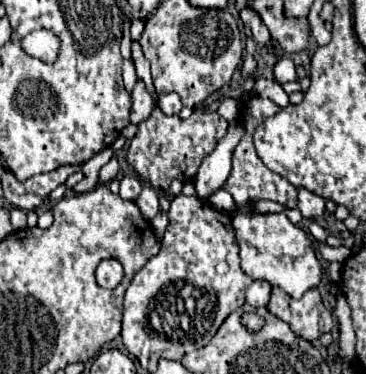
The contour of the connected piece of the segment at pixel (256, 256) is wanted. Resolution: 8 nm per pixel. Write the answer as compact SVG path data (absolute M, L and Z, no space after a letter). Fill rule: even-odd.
M234 213L232 229L236 233L236 241L240 247L242 269L252 279L268 281L270 285L278 285L290 297L300 299L308 289L314 289L322 281L322 265L314 251L314 245L304 229L290 223L284 213Z

